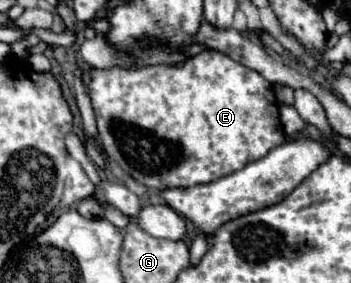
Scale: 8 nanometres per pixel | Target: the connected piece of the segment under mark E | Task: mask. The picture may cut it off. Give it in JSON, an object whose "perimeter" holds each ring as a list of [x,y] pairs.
{"perimeter":[[[203,49],[199,55],[189,57],[185,63],[181,65],[147,65],[147,67],[111,67],[111,69],[91,69],[89,73],[89,97],[91,97],[91,105],[95,111],[95,119],[97,119],[97,131],[99,131],[99,139],[101,139],[101,147],[107,155],[107,159],[113,159],[129,177],[133,177],[135,181],[139,181],[141,185],[145,185],[147,189],[153,191],[163,191],[163,189],[171,189],[171,187],[193,187],[193,185],[201,185],[201,183],[211,183],[217,181],[233,171],[243,169],[247,163],[263,159],[273,147],[287,143],[287,135],[281,127],[279,121],[279,105],[273,93],[273,85],[261,77],[257,71],[229,59],[227,55],[213,51],[213,49]]]}

